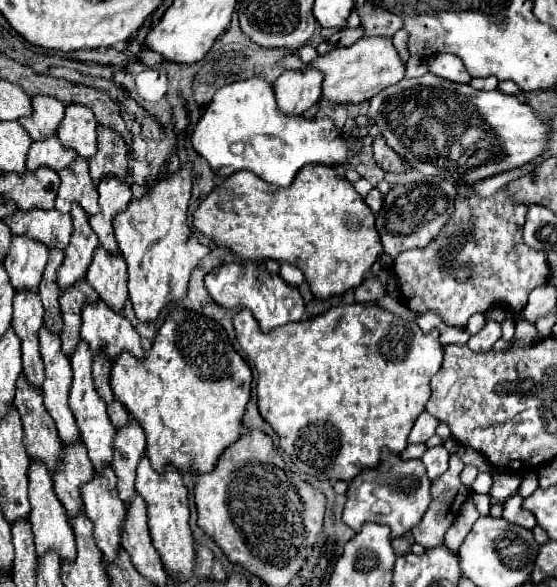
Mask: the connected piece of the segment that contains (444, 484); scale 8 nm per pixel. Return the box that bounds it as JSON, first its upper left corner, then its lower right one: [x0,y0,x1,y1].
[412,454,470,548]

